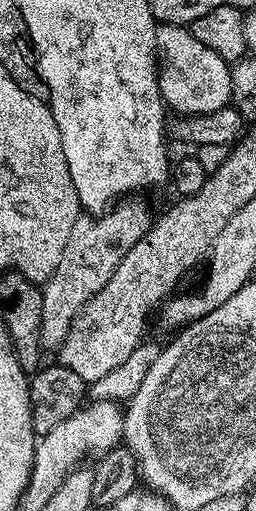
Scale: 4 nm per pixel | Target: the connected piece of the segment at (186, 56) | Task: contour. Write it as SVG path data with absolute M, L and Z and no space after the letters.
M162 23L156 29L156 62L160 77L160 97L165 108L187 117L214 113L229 106L232 97L232 67L214 49L202 45L187 26Z

